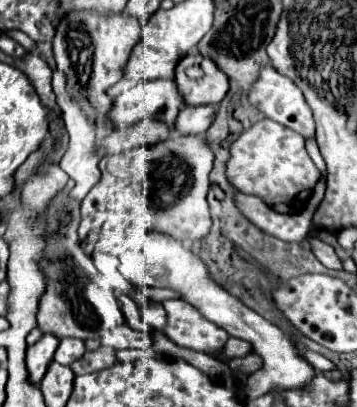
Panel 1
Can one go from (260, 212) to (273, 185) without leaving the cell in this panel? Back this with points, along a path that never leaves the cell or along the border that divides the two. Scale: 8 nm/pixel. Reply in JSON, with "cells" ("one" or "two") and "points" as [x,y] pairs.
{"cells":"two","points":[[238,192],[258,196],[275,212],[292,214],[304,208],[304,205],[313,194],[316,183],[323,177]]}

